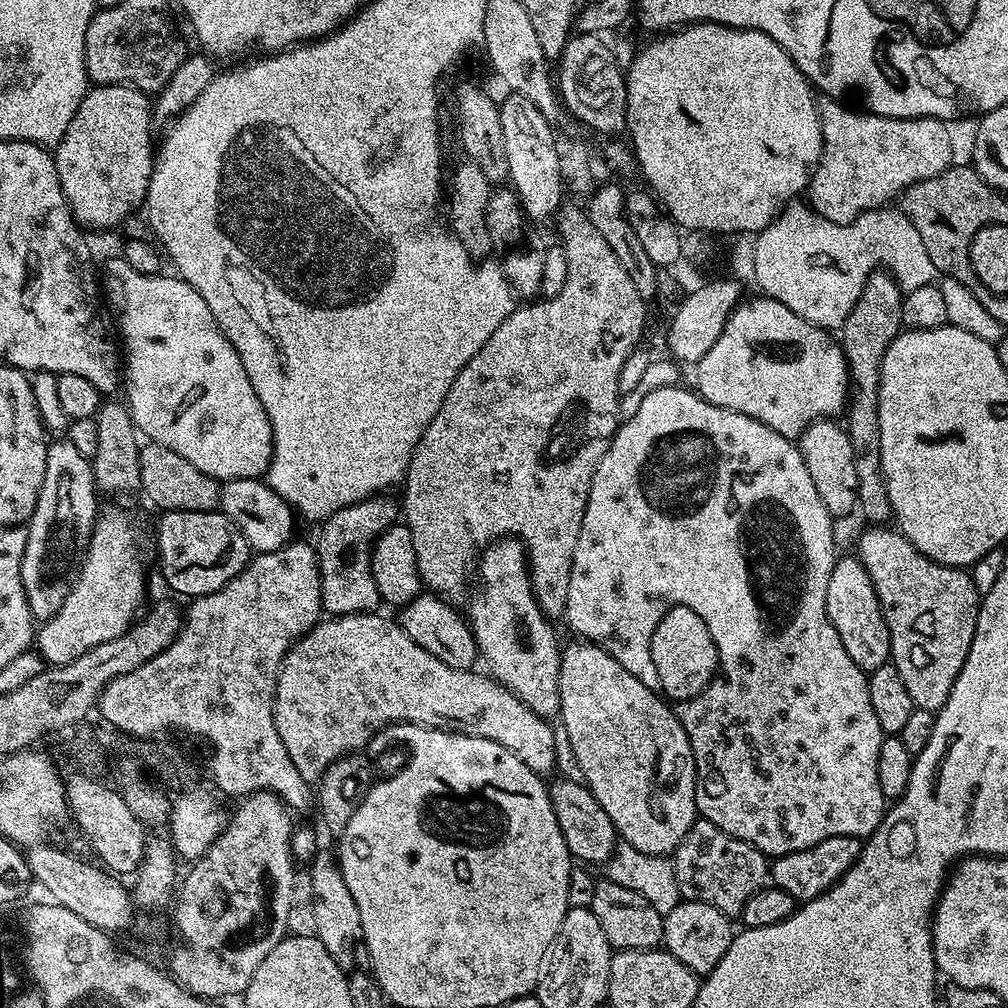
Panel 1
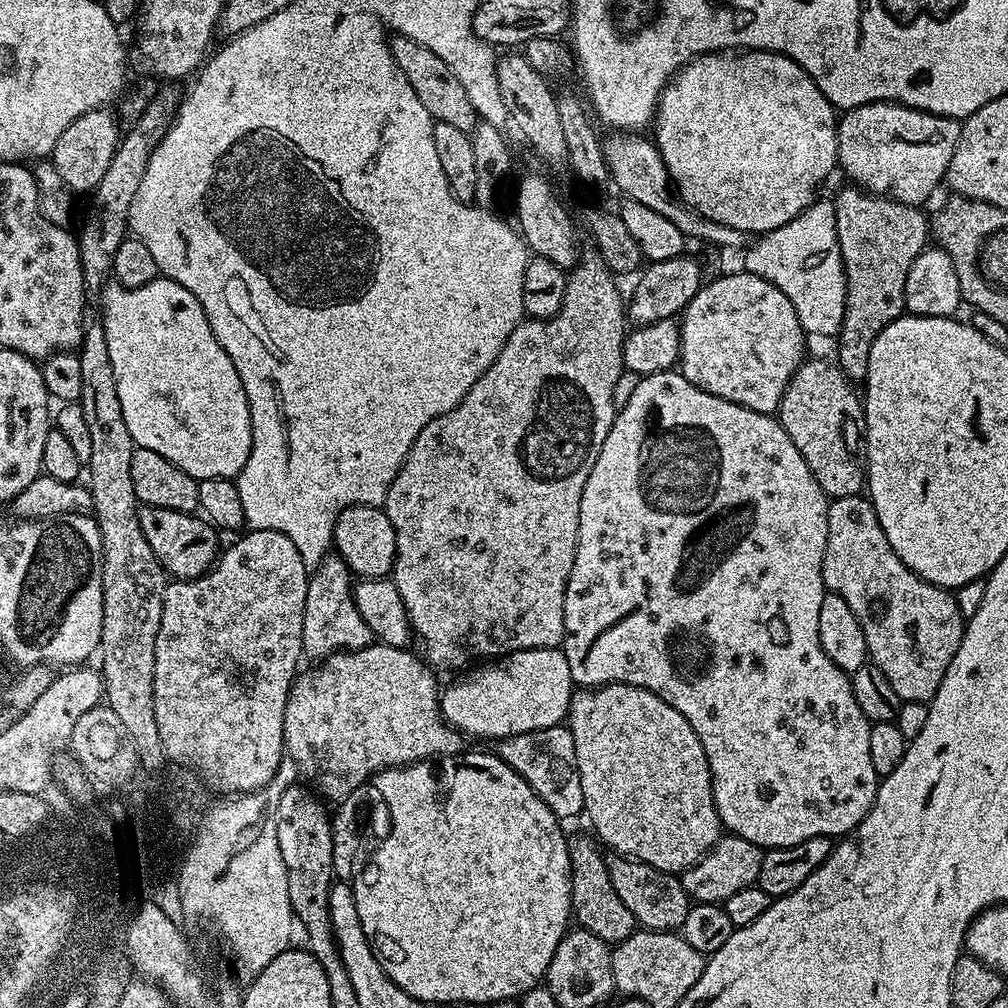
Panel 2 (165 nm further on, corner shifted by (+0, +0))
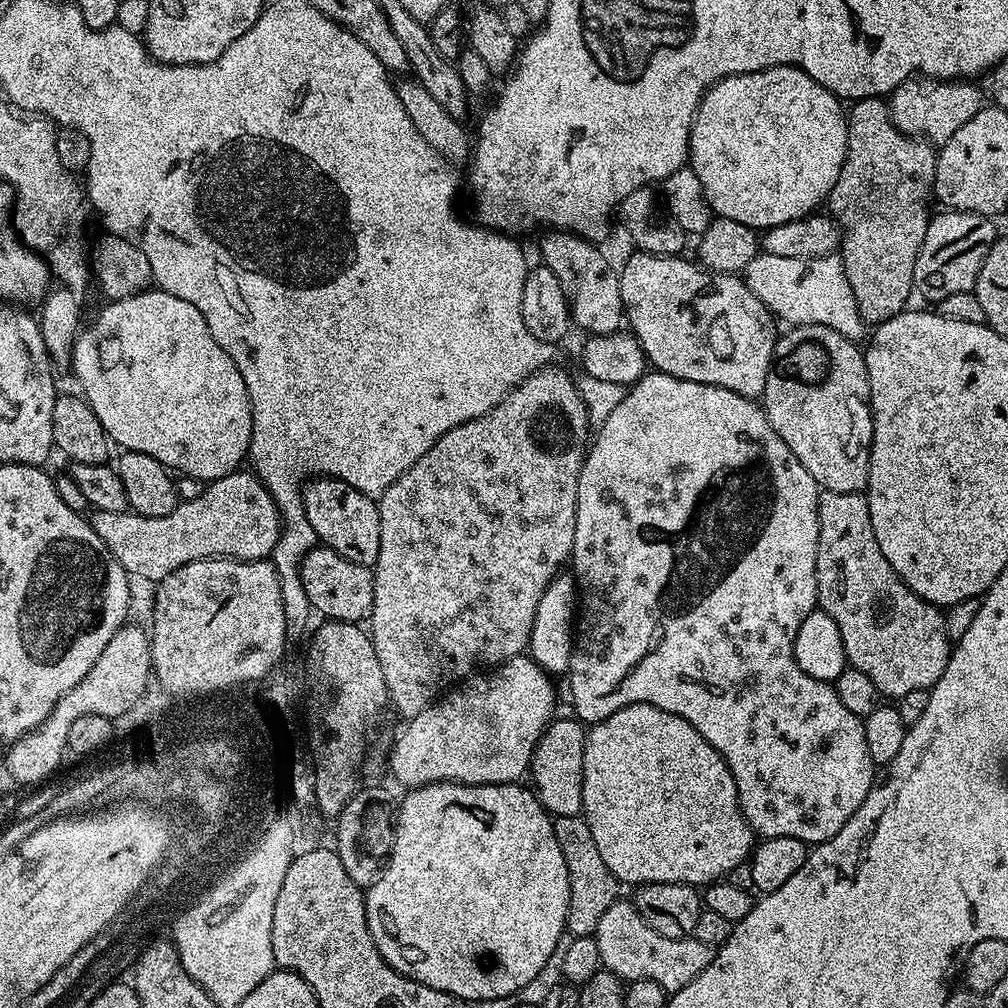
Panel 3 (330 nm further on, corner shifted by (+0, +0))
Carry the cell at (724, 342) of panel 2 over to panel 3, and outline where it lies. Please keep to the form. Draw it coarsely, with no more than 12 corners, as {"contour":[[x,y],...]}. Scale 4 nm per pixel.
{"contour":[[633,251],[655,371],[764,395],[777,321],[739,275]]}

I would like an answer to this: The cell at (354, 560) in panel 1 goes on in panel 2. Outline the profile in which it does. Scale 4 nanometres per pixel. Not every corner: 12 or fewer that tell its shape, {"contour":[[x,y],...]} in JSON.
{"contour":[[329,554],[311,571],[305,657],[373,643],[354,606],[354,574]]}

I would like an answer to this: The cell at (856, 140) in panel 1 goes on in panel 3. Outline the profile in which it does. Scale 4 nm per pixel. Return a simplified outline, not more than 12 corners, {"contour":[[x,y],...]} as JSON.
{"contour":[[971,79],[903,80],[894,126],[945,144],[986,96]]}

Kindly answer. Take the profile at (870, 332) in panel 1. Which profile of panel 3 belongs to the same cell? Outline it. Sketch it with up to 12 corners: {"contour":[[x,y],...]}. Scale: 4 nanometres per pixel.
{"contour":[[847,109],[826,208],[865,325],[905,311],[937,149]]}

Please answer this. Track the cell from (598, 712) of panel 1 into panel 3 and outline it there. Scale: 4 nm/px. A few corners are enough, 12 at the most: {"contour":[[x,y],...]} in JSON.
{"contour":[[631,704],[584,738],[625,885],[707,886],[754,833],[718,750]]}

